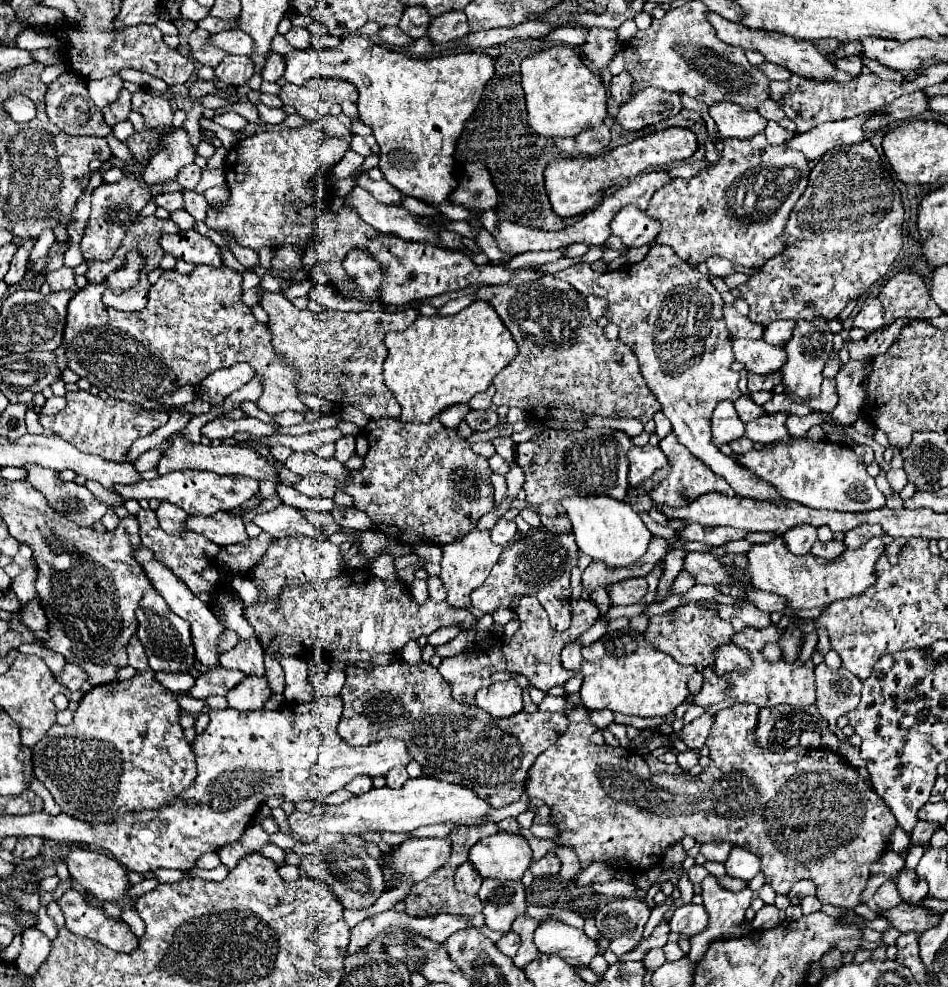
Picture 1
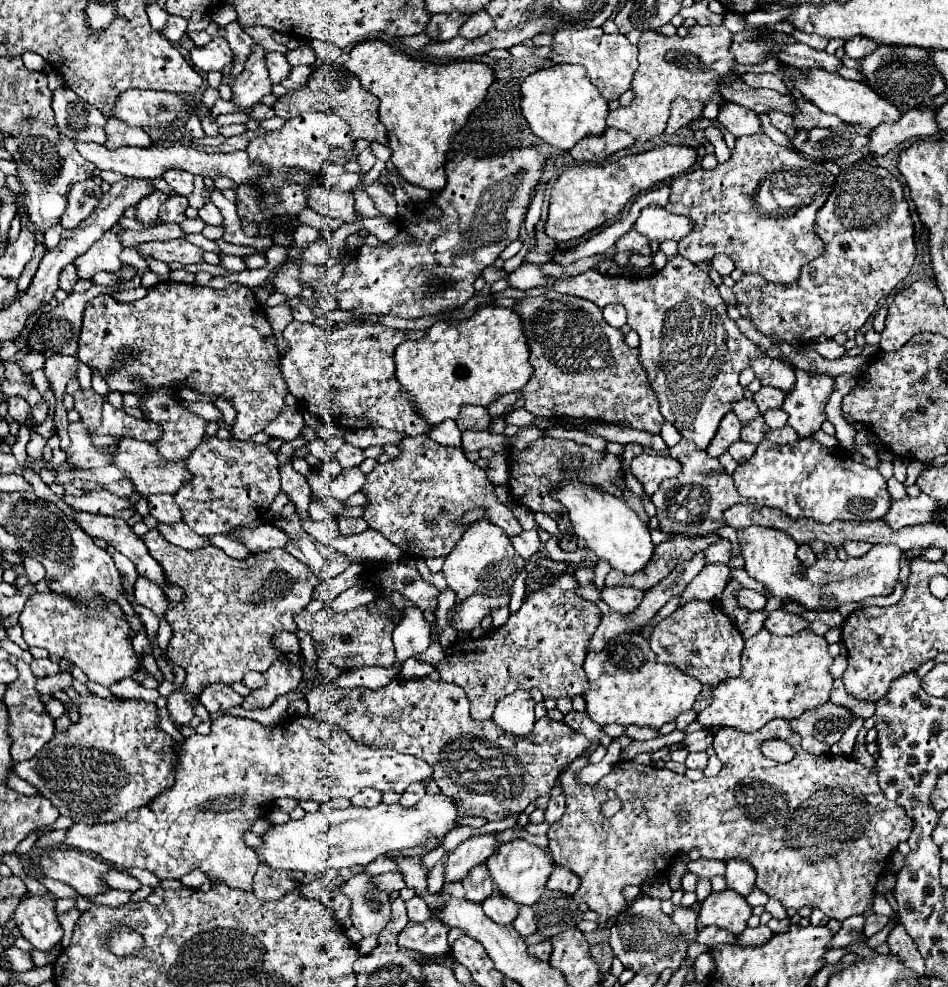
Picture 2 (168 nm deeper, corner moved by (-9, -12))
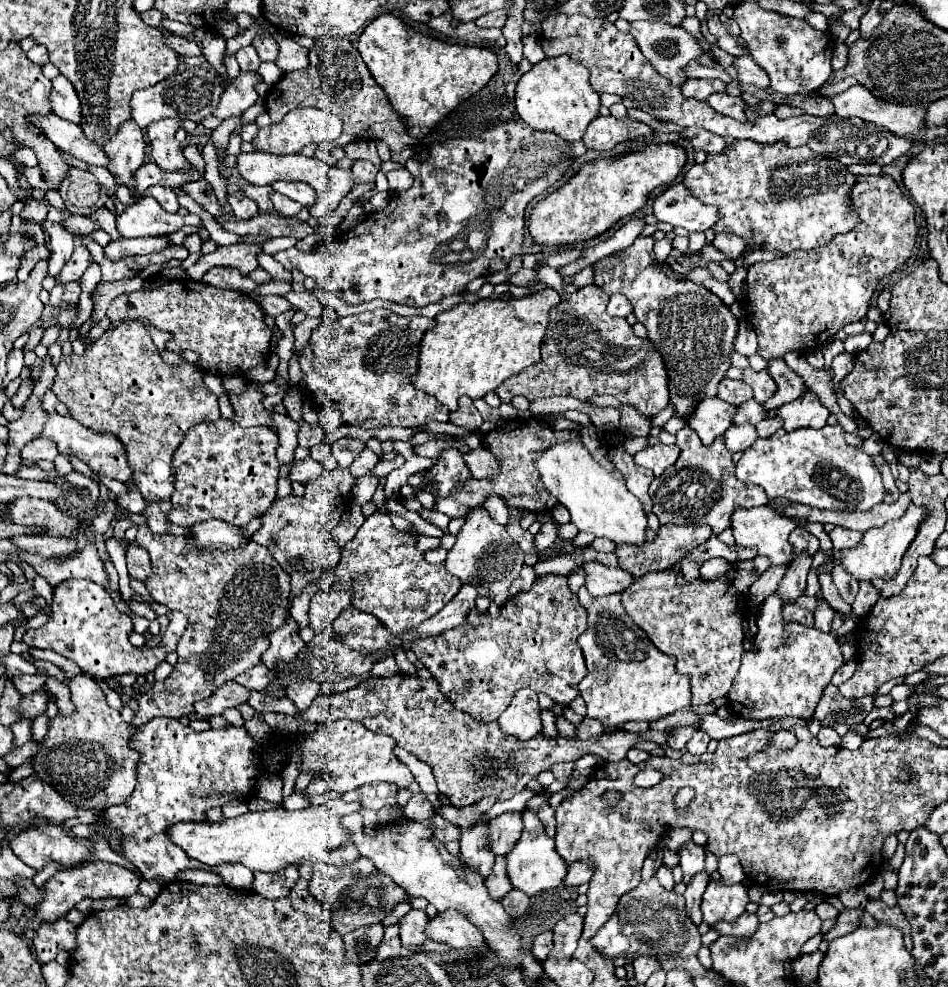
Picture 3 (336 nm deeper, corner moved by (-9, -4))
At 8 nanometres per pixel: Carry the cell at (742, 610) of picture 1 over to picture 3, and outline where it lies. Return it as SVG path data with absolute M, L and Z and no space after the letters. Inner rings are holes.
M783 605L783 619L785 621L799 621L803 625L813 625L813 613L807 609L801 609L799 605Z

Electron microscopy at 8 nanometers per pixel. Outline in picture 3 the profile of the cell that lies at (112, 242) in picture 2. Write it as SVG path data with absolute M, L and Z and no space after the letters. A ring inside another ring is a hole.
M77 245L75 251L73 251L73 255L71 255L71 259L63 265L61 275L55 277L57 285L65 285L69 281L79 281L81 275L85 273L85 269L89 267L89 263L91 263L91 253L87 251L87 247Z

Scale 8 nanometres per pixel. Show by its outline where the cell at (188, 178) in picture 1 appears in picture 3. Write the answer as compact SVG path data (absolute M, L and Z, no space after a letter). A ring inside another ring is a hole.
M161 119L147 125L147 137L151 141L151 159L165 171L187 171L189 163L183 157L181 143L175 139L179 119Z

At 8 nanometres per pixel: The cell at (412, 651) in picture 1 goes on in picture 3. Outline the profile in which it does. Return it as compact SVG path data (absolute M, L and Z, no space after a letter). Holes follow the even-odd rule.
M381 661L381 663L375 663L375 667L371 669L371 675L373 677L393 677L400 673L400 668L397 665L396 661Z

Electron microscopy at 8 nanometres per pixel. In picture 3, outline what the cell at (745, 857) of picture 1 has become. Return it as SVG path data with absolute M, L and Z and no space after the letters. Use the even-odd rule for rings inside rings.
M737 855L719 857L719 869L717 871L719 871L725 885L735 885L735 883L741 883L745 879L745 873L743 873L743 867L741 867Z

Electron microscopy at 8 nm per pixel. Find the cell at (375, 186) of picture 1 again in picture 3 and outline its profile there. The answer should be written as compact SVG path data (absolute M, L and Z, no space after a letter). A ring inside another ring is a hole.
M363 159L353 161L351 173L353 173L353 179L355 179L355 187L363 185L367 181L375 181L377 171L379 171L379 167L375 167L371 161L363 161Z

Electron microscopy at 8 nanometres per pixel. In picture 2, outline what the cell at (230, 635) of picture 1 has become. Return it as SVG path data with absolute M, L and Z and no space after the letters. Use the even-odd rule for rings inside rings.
M149 529L143 535L143 543L147 545L153 559L157 559L167 575L167 579L175 585L179 585L187 593L185 603L171 603L169 611L165 615L167 623L173 627L173 637L169 641L169 657L181 665L187 671L187 679L183 687L169 695L169 713L171 721L177 725L187 725L193 719L193 707L191 697L193 693L199 695L207 685L211 683L225 683L231 685L233 681L241 681L247 671L267 671L269 665L281 657L283 653L271 647L271 637L283 629L297 631L297 625L293 621L293 615L307 607L307 603L313 599L313 593L319 585L319 579L311 575L309 567L299 563L293 555L289 555L285 549L271 549L253 553L243 561L231 559L225 555L219 547L207 545L203 549L187 551L183 547L175 547L173 543L167 543L157 529Z

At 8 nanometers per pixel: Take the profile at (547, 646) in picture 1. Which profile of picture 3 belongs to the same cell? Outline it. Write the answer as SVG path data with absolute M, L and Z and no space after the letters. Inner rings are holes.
M545 575L535 579L529 591L509 597L497 617L477 617L473 607L463 625L437 637L413 641L411 651L431 671L455 709L489 723L497 721L511 703L511 695L523 687L545 693L563 707L579 697L577 685L587 675L587 667L577 639L585 627L587 609L569 591L567 577Z

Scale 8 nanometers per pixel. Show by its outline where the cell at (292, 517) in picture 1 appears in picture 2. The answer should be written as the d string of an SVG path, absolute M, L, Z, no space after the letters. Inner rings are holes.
M263 523L255 529L239 529L235 531L235 535L239 537L241 543L247 545L251 553L285 547L291 541L291 537L285 531L279 531L279 527L275 527L273 523Z

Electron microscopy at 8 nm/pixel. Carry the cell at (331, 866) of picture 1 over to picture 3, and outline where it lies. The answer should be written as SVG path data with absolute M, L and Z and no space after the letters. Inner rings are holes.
M377 923L377 925L355 929L353 933L347 933L343 939L345 939L343 949L345 949L347 963L355 963L355 965L371 963L383 939L383 925Z

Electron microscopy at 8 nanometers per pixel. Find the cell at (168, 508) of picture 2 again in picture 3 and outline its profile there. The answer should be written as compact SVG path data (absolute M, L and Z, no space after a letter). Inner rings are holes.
M129 321L113 331L105 331L97 341L91 343L91 347L85 349L83 355L61 355L51 391L61 403L65 403L71 417L75 417L83 427L97 433L113 433L123 443L127 461L131 463L133 483L139 487L145 501L157 501L169 499L173 493L171 461L185 433L195 423L209 423L219 419L217 395L205 387L203 375L205 373L193 363L183 361L179 365L167 365L147 331L137 321Z

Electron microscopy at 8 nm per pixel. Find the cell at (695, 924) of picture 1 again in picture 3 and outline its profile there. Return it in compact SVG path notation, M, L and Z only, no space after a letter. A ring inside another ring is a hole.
M743 913L735 923L717 923L715 931L721 935L753 935L759 925L757 915L753 913Z

